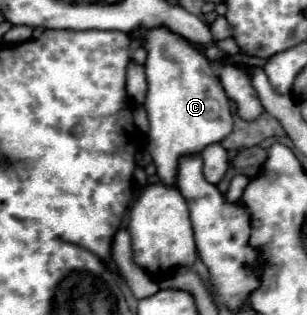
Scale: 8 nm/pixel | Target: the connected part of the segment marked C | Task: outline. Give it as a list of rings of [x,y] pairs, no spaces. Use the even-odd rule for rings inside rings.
[[[137,27],[133,33],[129,33],[131,39],[141,39],[143,49],[147,51],[145,59],[145,75],[147,75],[147,99],[145,109],[149,117],[149,133],[147,133],[147,151],[153,157],[153,163],[157,165],[157,175],[165,185],[175,185],[175,173],[177,173],[177,159],[187,153],[199,153],[203,147],[211,143],[219,143],[225,139],[233,129],[233,117],[229,109],[229,99],[221,87],[221,81],[211,69],[211,63],[207,57],[193,47],[187,39],[181,39],[181,35],[173,35],[167,27]]]

